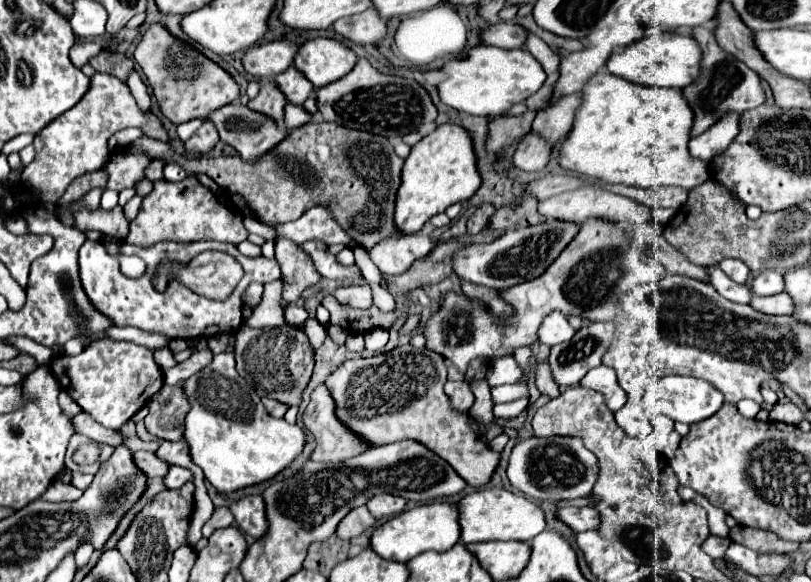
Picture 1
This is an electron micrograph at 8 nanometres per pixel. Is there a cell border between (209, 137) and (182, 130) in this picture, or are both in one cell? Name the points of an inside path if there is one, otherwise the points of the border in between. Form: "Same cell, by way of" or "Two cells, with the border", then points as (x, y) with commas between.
Two cells, with the border (184, 142), (190, 139), (190, 137), (192, 137), (192, 135), (194, 135), (194, 133), (202, 126), (203, 120)

